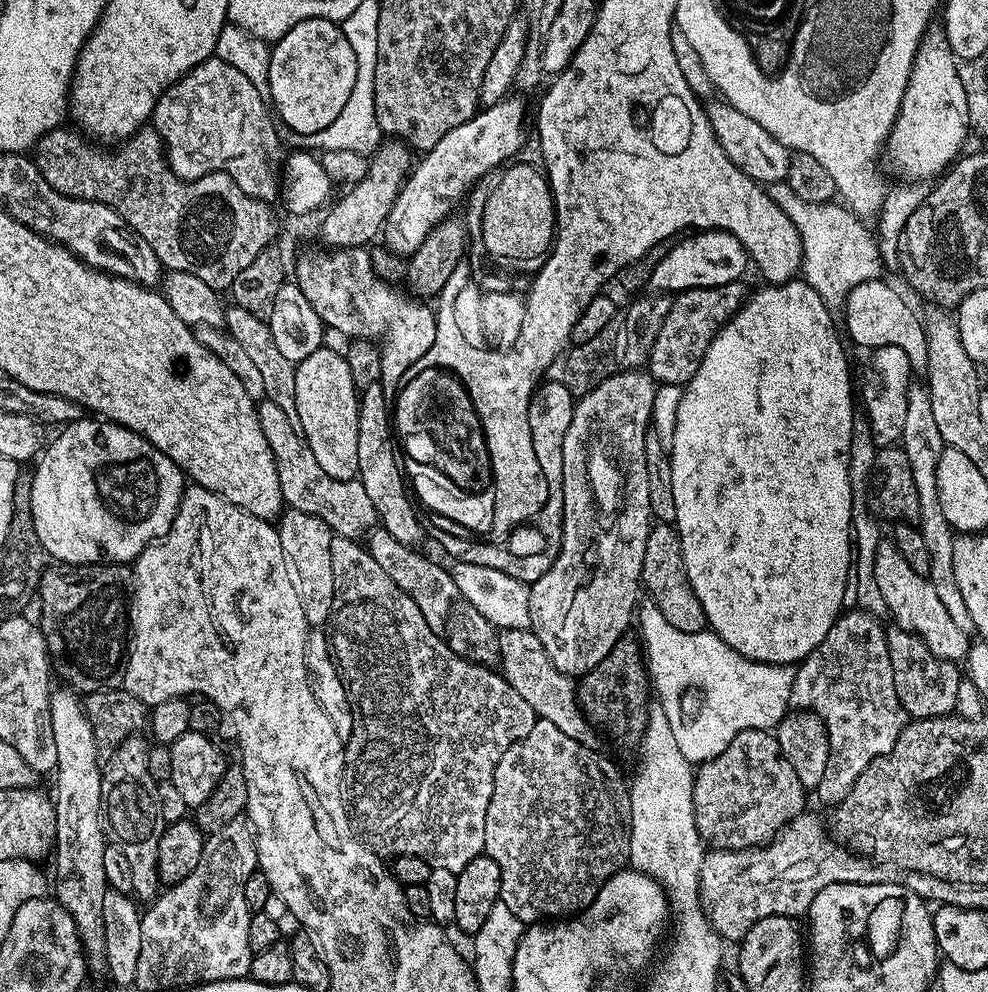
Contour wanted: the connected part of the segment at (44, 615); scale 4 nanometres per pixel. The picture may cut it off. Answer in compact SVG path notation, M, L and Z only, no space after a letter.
M53 563L45 567L44 573L40 575L40 587L38 597L40 596L40 620L38 627L40 633L44 635L44 641L48 647L48 654L51 663L60 671L60 676L65 685L71 688L77 694L87 694L90 692L102 692L105 688L119 685L122 680L122 669L126 656L126 637L130 632L130 589L134 584L134 572L128 564L61 564Z

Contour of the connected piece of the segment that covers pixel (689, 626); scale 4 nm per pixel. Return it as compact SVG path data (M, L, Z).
M653 523L646 538L646 554L642 558L642 574L640 575L643 587L648 588L651 603L674 626L683 632L703 632L706 628L704 611L698 598L692 593L688 579L684 573L682 562L682 546L675 527L670 524Z

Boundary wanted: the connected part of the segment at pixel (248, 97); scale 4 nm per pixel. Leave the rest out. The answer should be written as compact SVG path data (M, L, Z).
M209 58L185 72L158 98L150 124L164 141L168 169L179 180L197 180L211 172L225 172L234 178L246 195L253 196L255 200L272 202L275 196L277 199L282 188L282 155L280 136L276 133L277 121L266 103L265 93L259 92L254 82L250 82L250 78L246 78L246 74L230 62Z

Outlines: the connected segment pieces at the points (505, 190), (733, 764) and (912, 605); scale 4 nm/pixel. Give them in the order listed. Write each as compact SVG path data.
M516 163L501 171L503 174L487 196L480 216L480 238L485 250L509 263L545 257L555 241L556 230L552 188L545 173L537 165Z
M763 728L742 730L718 754L695 769L694 818L705 845L726 850L758 848L774 839L788 821L805 811L806 790L782 754L775 735Z
M882 542L877 546L877 556L874 558L874 581L878 582L878 589L885 598L889 613L894 617L895 623L906 631L914 633L935 656L943 660L960 662L967 657L970 643L969 633L958 630L956 623L950 618L950 613L942 607L938 593L928 577L918 574L902 558L895 543Z

